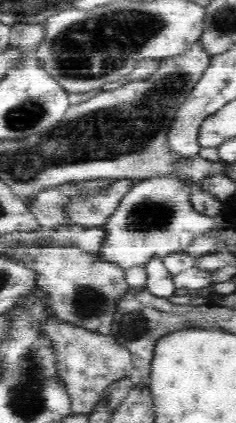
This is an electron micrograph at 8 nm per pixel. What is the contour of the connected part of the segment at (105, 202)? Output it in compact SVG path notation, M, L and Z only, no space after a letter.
M118 179L108 190L94 190L86 196L74 196L66 202L66 213L71 224L79 224L86 228L102 227L104 222L116 210L121 196L128 190L130 179Z

